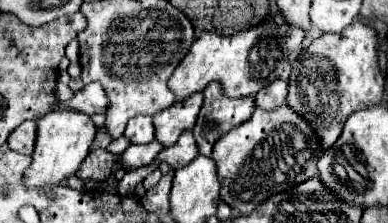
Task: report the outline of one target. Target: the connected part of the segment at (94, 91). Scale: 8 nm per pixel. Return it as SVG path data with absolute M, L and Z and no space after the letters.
M90 83L82 91L74 93L72 99L58 101L54 105L54 109L72 109L78 113L94 115L94 113L106 113L106 105L108 105L108 101L106 101L106 93L104 93L102 85Z

